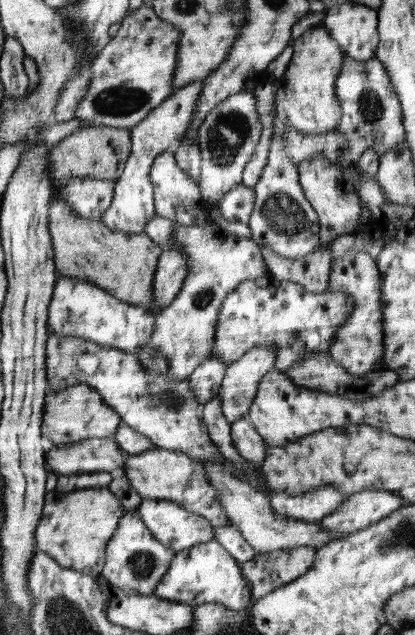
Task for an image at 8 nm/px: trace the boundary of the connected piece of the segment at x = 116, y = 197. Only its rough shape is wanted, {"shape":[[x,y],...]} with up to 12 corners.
{"shape":[[203,82],[174,89],[128,130],[131,151],[99,222],[143,234],[149,168],[193,119]]}

